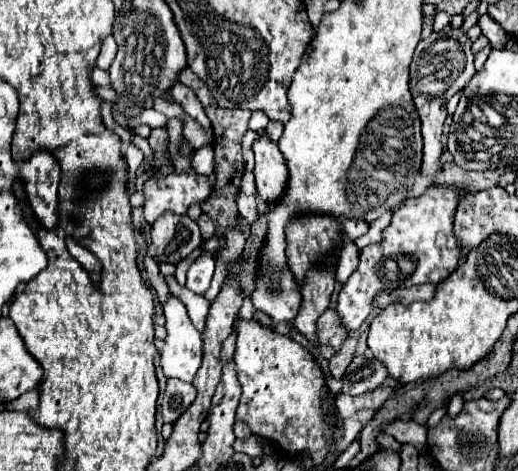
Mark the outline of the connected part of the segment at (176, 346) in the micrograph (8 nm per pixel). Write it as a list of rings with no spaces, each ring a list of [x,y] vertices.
[[[175,296],[163,306],[167,336],[161,348],[161,368],[167,378],[179,378],[193,382],[195,372],[201,366],[203,342],[201,334],[193,328],[183,302]]]

